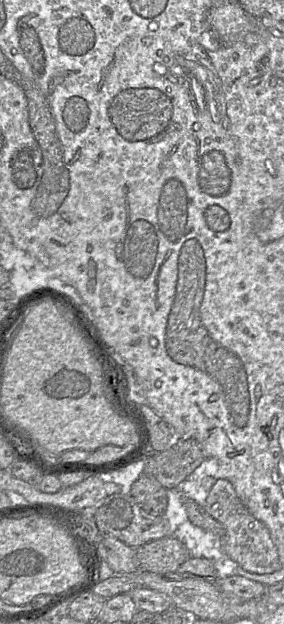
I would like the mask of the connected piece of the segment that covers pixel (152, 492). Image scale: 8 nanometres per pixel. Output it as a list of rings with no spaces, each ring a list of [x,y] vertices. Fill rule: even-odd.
[[[144,472],[131,485],[130,495],[145,517],[163,517],[168,504],[167,489]]]

